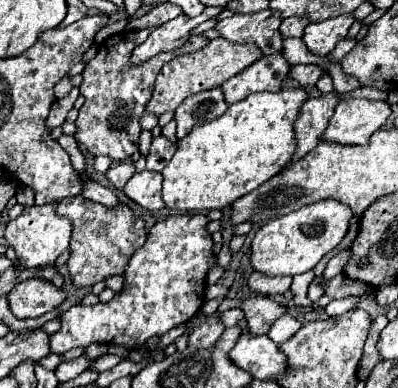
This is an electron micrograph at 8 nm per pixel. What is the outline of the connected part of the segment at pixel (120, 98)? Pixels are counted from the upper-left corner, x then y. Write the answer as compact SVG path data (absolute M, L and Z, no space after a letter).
M156 27L146 30L124 30L120 34L110 36L98 46L98 54L86 64L86 70L82 74L84 82L80 86L80 94L86 98L84 106L80 108L80 116L76 120L78 132L76 140L92 154L92 156L112 156L114 162L126 162L134 152L138 152L138 136L142 132L140 128L140 116L146 110L146 104L152 96L154 80L160 72L160 68L170 62L172 58L178 58L182 54L192 54L200 48L204 48L210 40L206 36L192 36L182 48L156 54L154 58L134 66L130 62L132 50L142 44Z

